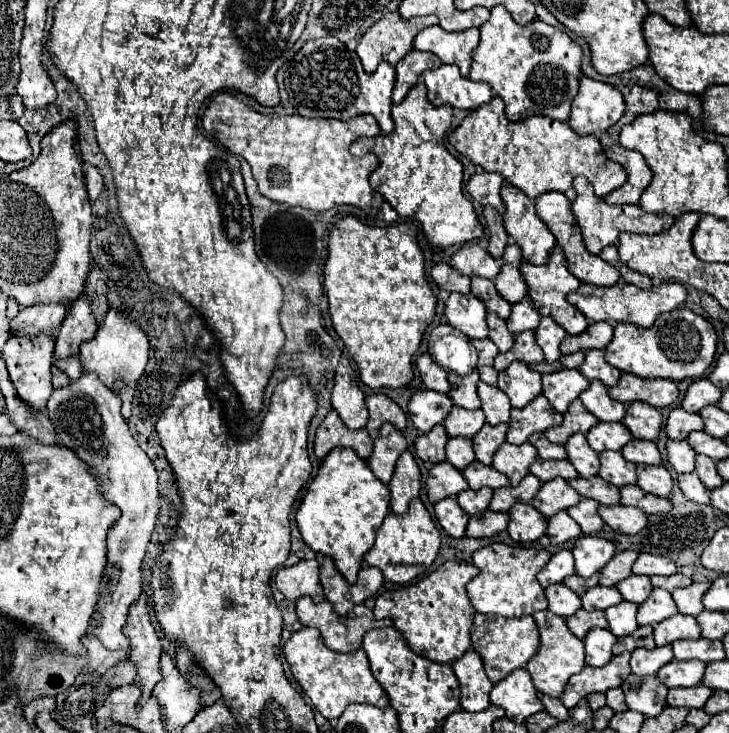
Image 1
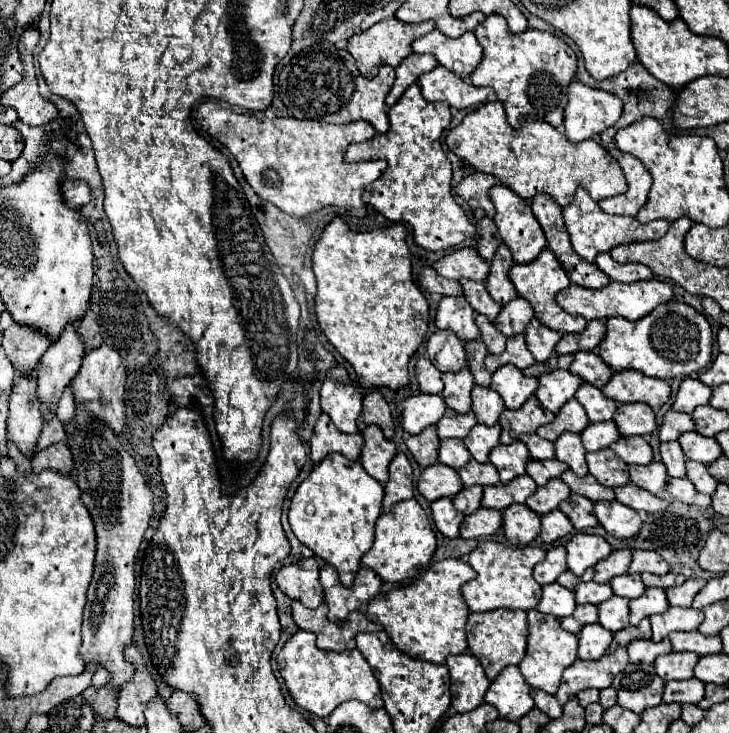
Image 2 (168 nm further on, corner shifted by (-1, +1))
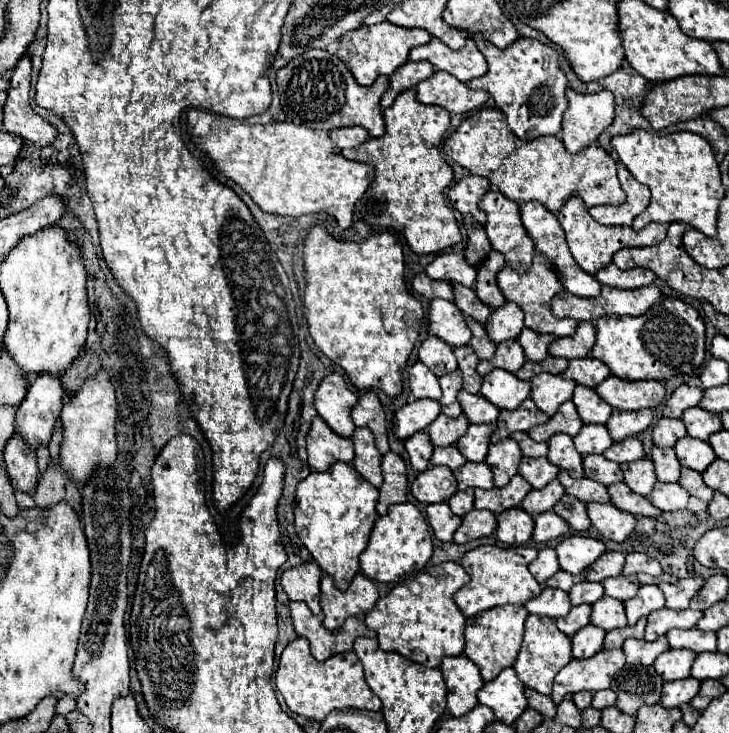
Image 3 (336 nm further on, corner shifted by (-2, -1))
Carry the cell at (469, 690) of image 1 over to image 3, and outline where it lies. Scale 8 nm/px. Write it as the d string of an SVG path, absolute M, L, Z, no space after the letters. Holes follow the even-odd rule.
M451 656L441 664L441 672L447 684L447 710L453 716L471 712L477 702L477 690L485 684L479 668L467 656Z

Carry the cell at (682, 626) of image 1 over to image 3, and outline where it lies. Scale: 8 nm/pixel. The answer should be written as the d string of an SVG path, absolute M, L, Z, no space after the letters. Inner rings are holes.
M661 608L659 612L651 612L647 616L645 640L653 642L657 636L663 636L673 628L695 628L697 622L701 620L701 616L703 616L701 612L695 612L691 608L687 608L687 610Z

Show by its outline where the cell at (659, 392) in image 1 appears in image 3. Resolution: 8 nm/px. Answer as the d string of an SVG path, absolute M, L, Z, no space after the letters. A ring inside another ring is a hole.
M615 376L603 380L595 392L617 410L657 408L665 398L665 386L659 380L631 382Z

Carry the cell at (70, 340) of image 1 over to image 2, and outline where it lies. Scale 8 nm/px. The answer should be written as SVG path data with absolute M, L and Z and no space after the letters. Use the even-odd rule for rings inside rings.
M66 326L60 340L56 340L40 360L36 370L36 396L40 400L42 420L52 420L56 404L62 398L64 388L78 374L84 358L84 344L74 326Z

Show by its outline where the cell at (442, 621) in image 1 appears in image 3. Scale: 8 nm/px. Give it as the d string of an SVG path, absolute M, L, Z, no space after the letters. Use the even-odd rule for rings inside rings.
M443 562L439 566L427 566L423 572L407 578L403 584L395 586L385 598L379 598L375 608L365 614L365 624L377 632L379 646L387 652L397 652L411 662L423 664L427 668L439 668L445 656L459 656L465 648L465 616L453 602L453 594L469 582L469 574L457 562Z

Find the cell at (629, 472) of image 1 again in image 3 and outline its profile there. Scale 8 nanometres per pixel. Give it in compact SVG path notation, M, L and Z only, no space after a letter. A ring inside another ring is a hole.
M589 454L583 458L583 470L585 476L591 480L597 480L603 486L611 486L617 482L623 482L623 470L617 462L607 460L603 454Z

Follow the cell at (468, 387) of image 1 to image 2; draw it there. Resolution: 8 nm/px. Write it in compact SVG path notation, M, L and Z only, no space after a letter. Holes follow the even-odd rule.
M464 368L460 372L446 372L446 374L442 374L442 380L444 380L442 398L444 398L446 406L458 414L470 412L470 406L472 406L470 392L474 386L474 378L472 378L470 370Z

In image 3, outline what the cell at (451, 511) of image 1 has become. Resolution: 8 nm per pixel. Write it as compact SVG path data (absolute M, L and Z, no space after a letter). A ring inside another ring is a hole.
M445 502L427 506L427 518L433 528L435 538L439 538L441 542L451 542L455 530L461 526L461 518L455 516Z

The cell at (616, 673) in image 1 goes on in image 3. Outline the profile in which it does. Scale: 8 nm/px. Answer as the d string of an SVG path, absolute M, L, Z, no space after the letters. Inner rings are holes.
M601 650L591 658L573 658L567 666L559 670L553 684L553 702L559 704L565 694L575 694L581 690L597 692L609 688L613 676L625 666L623 650Z

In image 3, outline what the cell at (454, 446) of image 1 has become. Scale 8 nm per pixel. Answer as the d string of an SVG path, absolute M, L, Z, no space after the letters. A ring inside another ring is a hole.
M455 444L451 446L443 446L443 448L435 448L433 456L431 456L431 466L447 466L451 470L457 470L465 464L467 460L461 456L459 448Z

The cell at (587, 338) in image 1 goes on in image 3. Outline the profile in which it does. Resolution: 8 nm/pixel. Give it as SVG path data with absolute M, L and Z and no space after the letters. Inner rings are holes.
M579 322L579 328L573 336L557 338L549 346L549 354L561 356L561 358L567 358L567 360L585 358L595 344L595 336L597 336L597 328L595 328L593 322Z

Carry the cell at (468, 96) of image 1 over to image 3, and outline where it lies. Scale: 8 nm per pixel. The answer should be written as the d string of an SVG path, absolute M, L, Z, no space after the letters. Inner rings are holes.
M437 70L431 78L417 84L417 100L423 104L443 106L455 114L463 114L481 108L489 100L489 94L485 90L471 90L455 76Z

